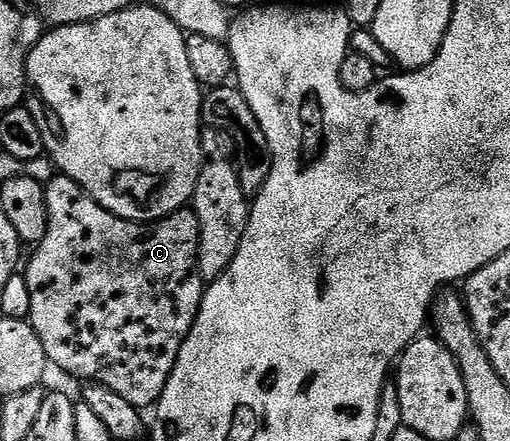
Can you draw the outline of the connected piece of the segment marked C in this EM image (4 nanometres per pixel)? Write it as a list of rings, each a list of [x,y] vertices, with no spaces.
[[[55,174],[51,177],[50,180],[44,184],[44,205],[46,208],[46,233],[42,235],[40,243],[33,249],[34,257],[30,260],[30,269],[27,272],[24,272],[24,279],[26,285],[30,287],[30,307],[28,309],[28,322],[32,326],[32,330],[36,334],[36,338],[40,346],[42,347],[42,355],[45,357],[47,361],[51,360],[52,363],[55,364],[56,367],[59,368],[62,372],[67,372],[70,376],[79,376],[82,379],[82,382],[93,382],[96,384],[103,384],[104,386],[108,386],[108,390],[116,390],[116,394],[120,394],[120,398],[128,398],[128,402],[133,404],[135,408],[142,410],[145,409],[145,404],[147,406],[153,405],[156,400],[155,392],[160,384],[160,376],[158,380],[158,363],[162,360],[162,348],[166,348],[170,344],[170,339],[173,338],[174,335],[177,337],[179,335],[180,329],[183,327],[182,324],[182,295],[186,292],[186,283],[190,280],[190,268],[195,267],[196,264],[196,241],[198,238],[198,222],[194,219],[193,211],[185,210],[186,212],[178,212],[175,216],[166,216],[163,220],[158,220],[155,224],[150,224],[151,222],[139,222],[137,220],[126,220],[122,216],[117,216],[116,214],[112,214],[108,210],[104,210],[104,206],[100,206],[97,202],[92,199],[92,197],[87,196],[85,192],[79,188],[76,182],[72,182],[69,178],[61,174]]]

